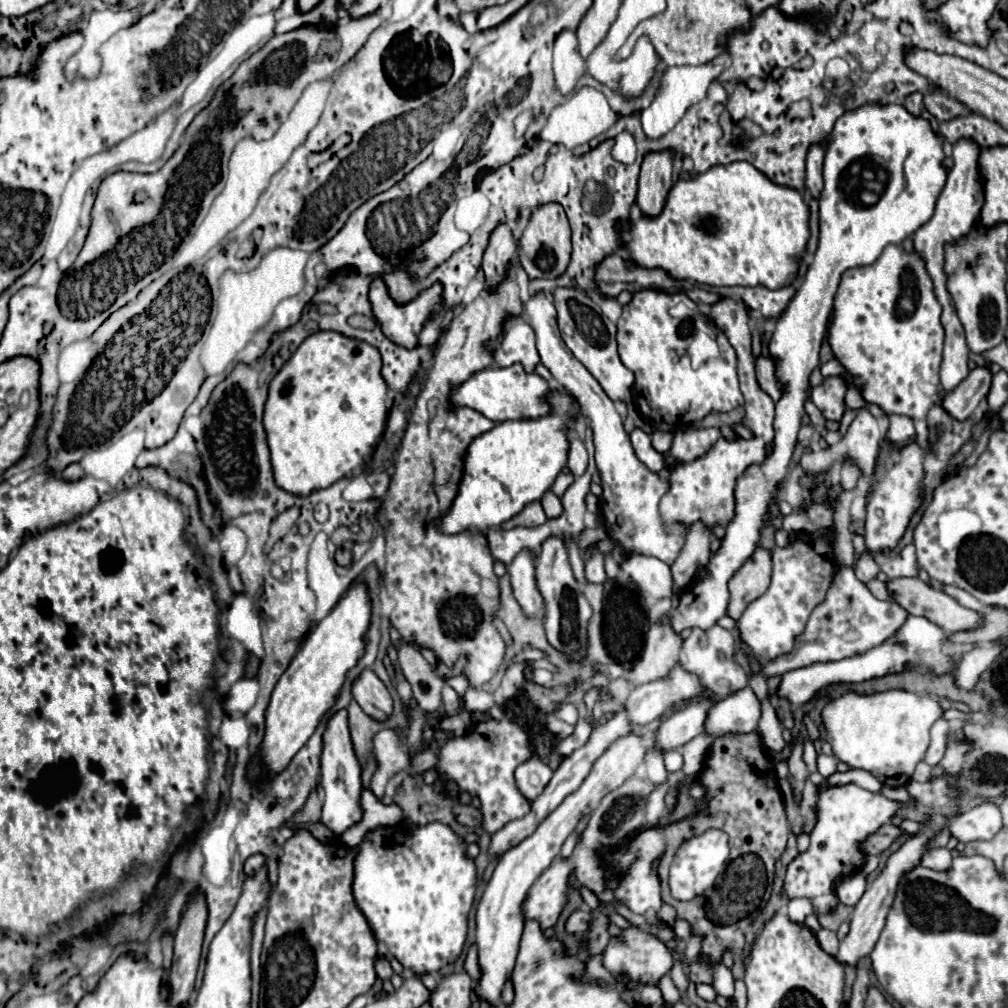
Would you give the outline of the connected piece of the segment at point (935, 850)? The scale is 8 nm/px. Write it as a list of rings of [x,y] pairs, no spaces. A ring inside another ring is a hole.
[[[932,847],[922,857],[920,865],[928,867],[928,869],[934,869],[934,871],[948,871],[950,865],[952,865],[952,855],[946,847]]]

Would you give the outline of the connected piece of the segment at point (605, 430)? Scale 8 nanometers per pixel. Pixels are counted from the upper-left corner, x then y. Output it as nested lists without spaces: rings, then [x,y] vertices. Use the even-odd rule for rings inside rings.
[[[538,293],[536,297],[528,299],[524,309],[532,321],[532,329],[536,333],[536,347],[542,357],[542,363],[548,367],[554,381],[558,383],[554,387],[568,393],[578,405],[580,415],[590,421],[596,449],[594,459],[602,487],[600,507],[610,539],[614,539],[624,549],[624,555],[650,555],[664,561],[666,565],[672,565],[680,555],[680,549],[684,547],[688,529],[684,523],[672,523],[670,529],[664,527],[664,521],[658,511],[658,501],[668,491],[668,479],[662,479],[658,473],[650,471],[634,455],[634,447],[630,443],[628,433],[622,427],[622,417],[618,415],[614,403],[602,391],[598,381],[586,371],[586,367],[564,345],[556,323],[556,309],[552,299],[548,299],[544,293]]]

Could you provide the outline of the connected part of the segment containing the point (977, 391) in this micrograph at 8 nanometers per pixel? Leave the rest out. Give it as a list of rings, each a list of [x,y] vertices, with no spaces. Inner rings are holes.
[[[986,367],[972,369],[970,375],[942,399],[944,411],[956,421],[966,421],[972,415],[972,411],[980,405],[980,401],[986,399],[990,381],[992,375]]]

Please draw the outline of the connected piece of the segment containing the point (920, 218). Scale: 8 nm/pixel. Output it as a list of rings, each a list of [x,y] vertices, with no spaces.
[[[864,105],[854,111],[846,111],[834,125],[830,139],[826,143],[824,155],[824,191],[820,195],[820,239],[818,249],[814,253],[812,263],[804,275],[804,281],[796,289],[796,295],[780,315],[776,323],[776,331],[768,343],[770,357],[776,365],[776,377],[782,387],[782,397],[776,403],[776,419],[774,419],[774,441],[766,459],[758,465],[750,465],[736,481],[734,489],[734,517],[726,525],[726,535],[720,541],[720,549],[710,555],[706,565],[706,577],[696,577],[690,581],[690,587],[684,587],[678,595],[678,607],[672,607],[666,615],[666,621],[682,633],[684,629],[710,629],[722,615],[726,615],[728,607],[728,581],[736,575],[736,571],[752,557],[754,549],[760,541],[760,531],[768,519],[770,509],[778,501],[782,493],[782,485],[788,479],[788,465],[792,461],[792,451],[796,445],[796,435],[802,425],[804,403],[810,397],[810,375],[818,367],[818,353],[824,341],[826,323],[832,311],[832,299],[840,283],[840,275],[850,267],[872,265],[882,255],[884,247],[890,243],[902,243],[910,233],[914,233],[920,225],[924,225],[932,217],[932,209],[936,205],[936,197],[944,185],[944,139],[930,129],[930,123],[922,117],[912,117],[904,105]]]

